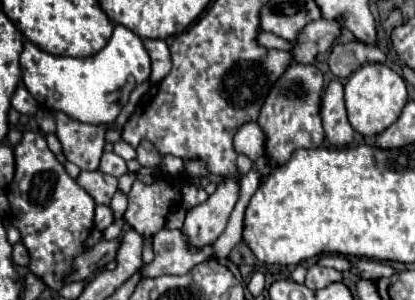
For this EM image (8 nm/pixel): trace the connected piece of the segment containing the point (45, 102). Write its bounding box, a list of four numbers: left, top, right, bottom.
[19,25,151,123]

